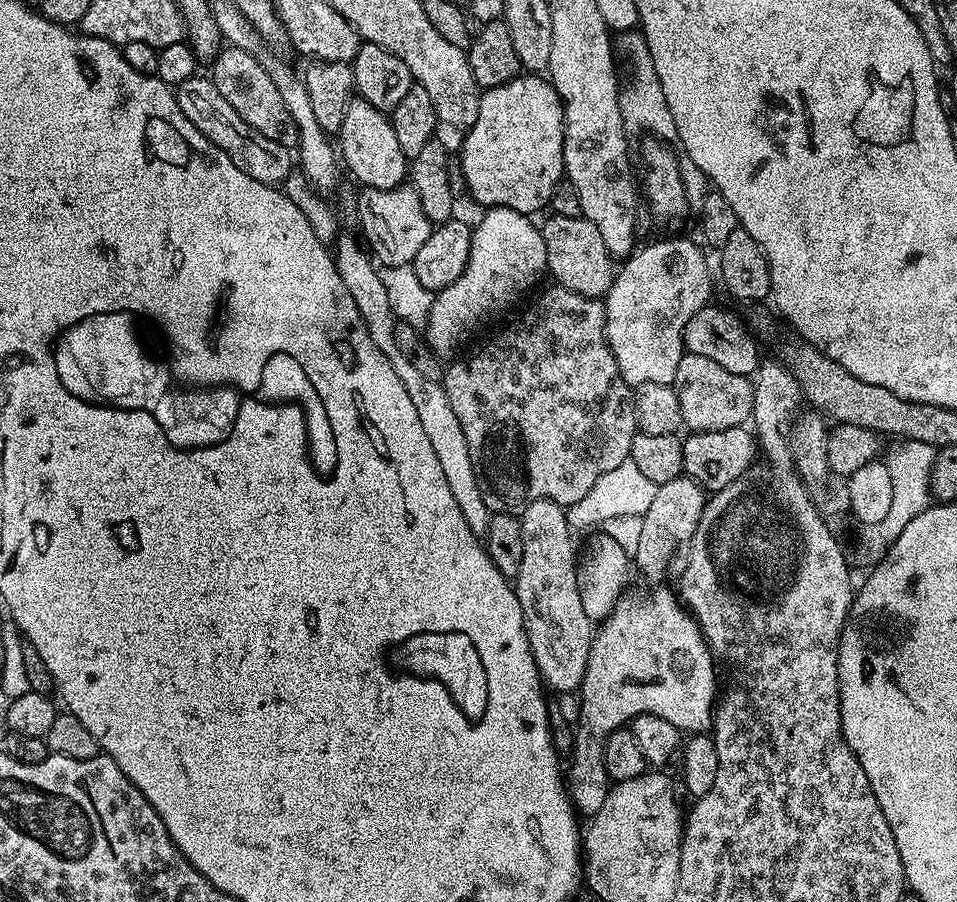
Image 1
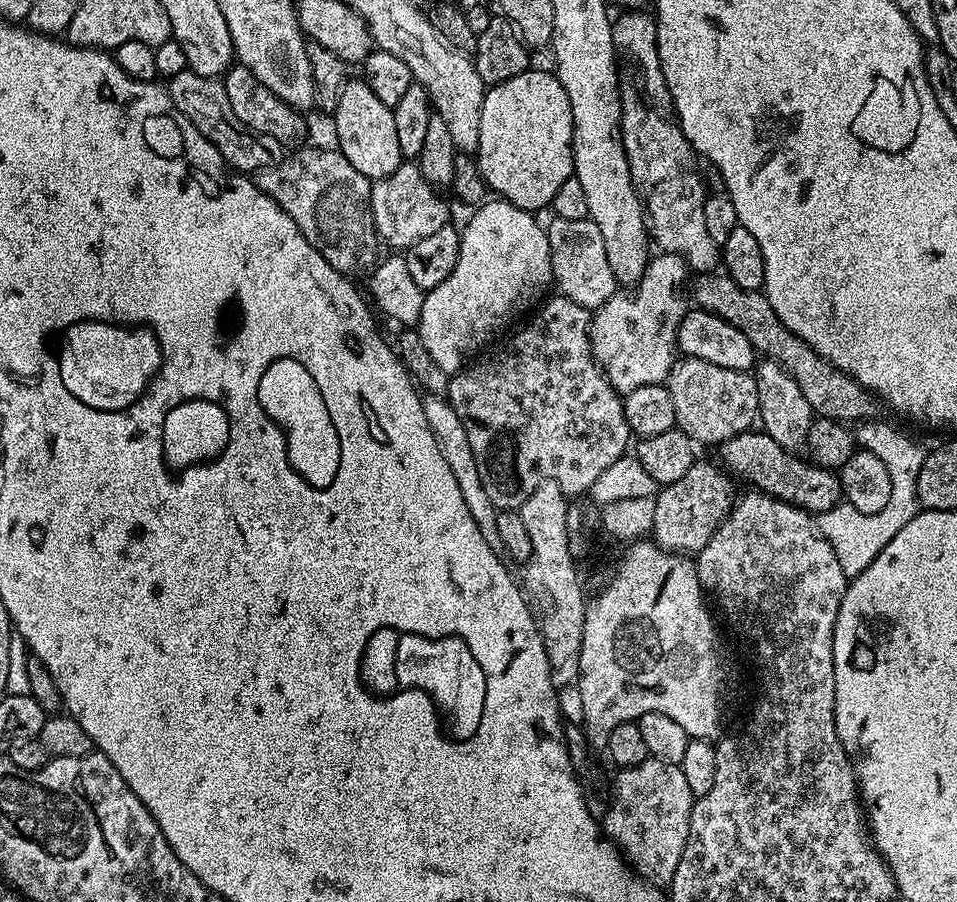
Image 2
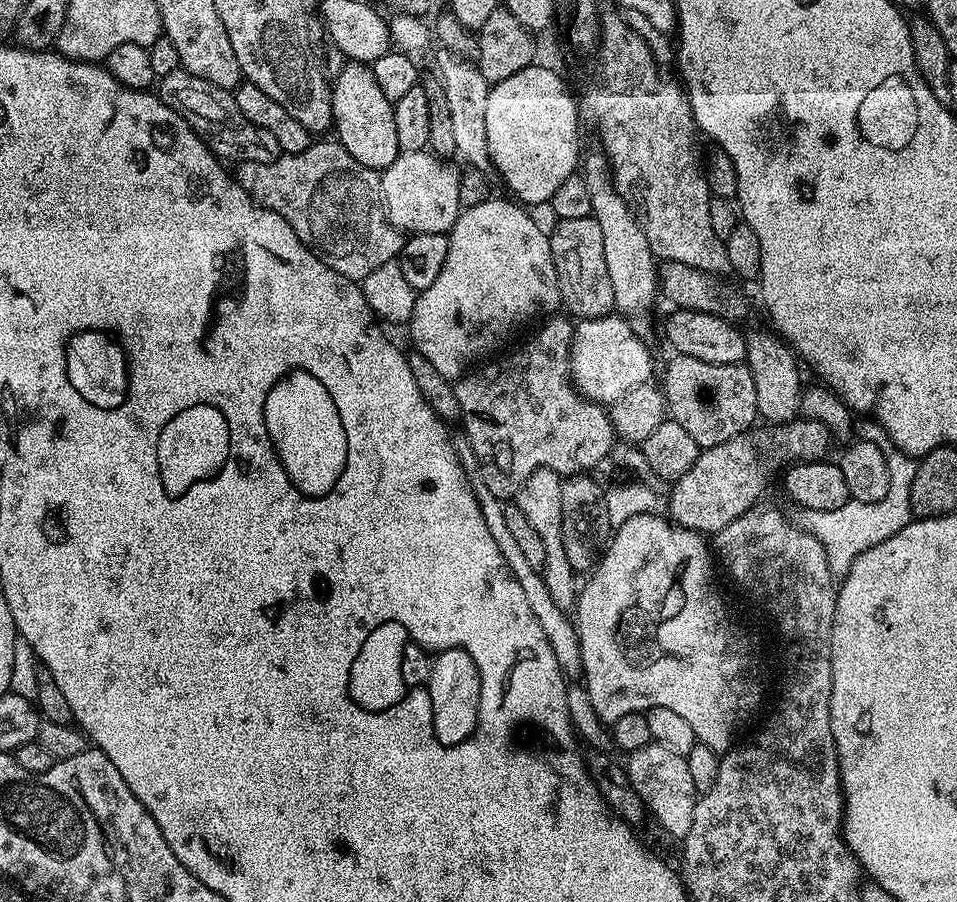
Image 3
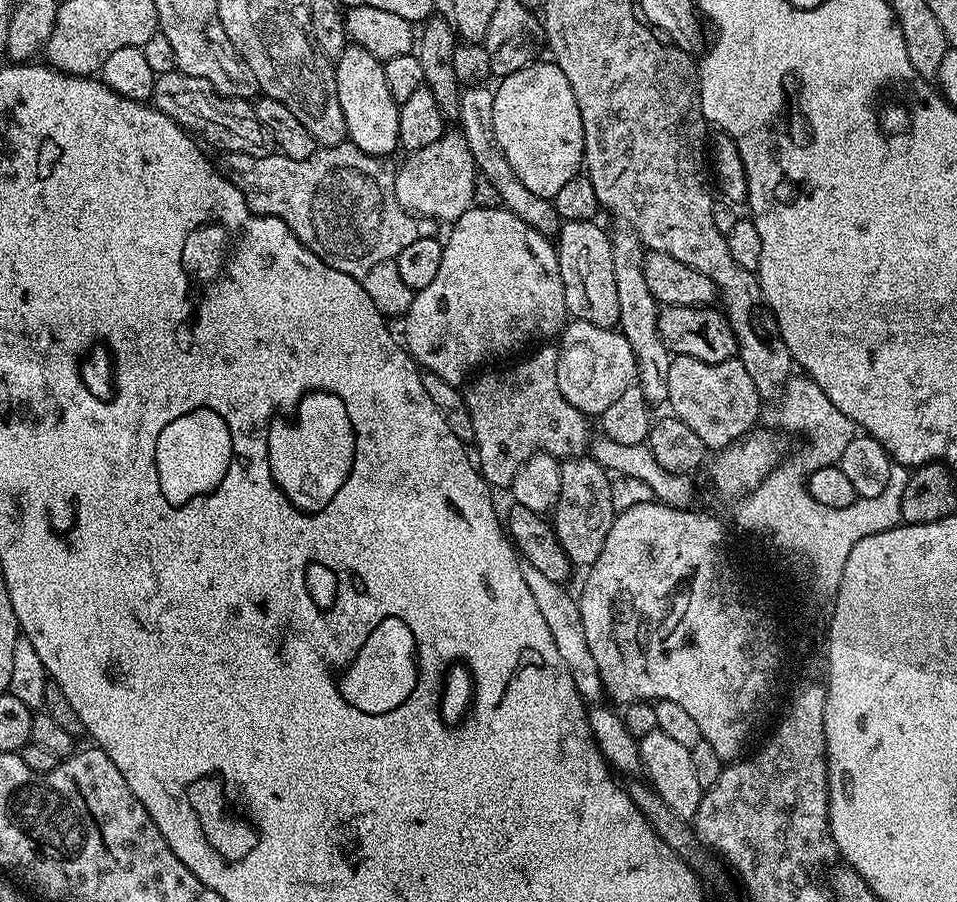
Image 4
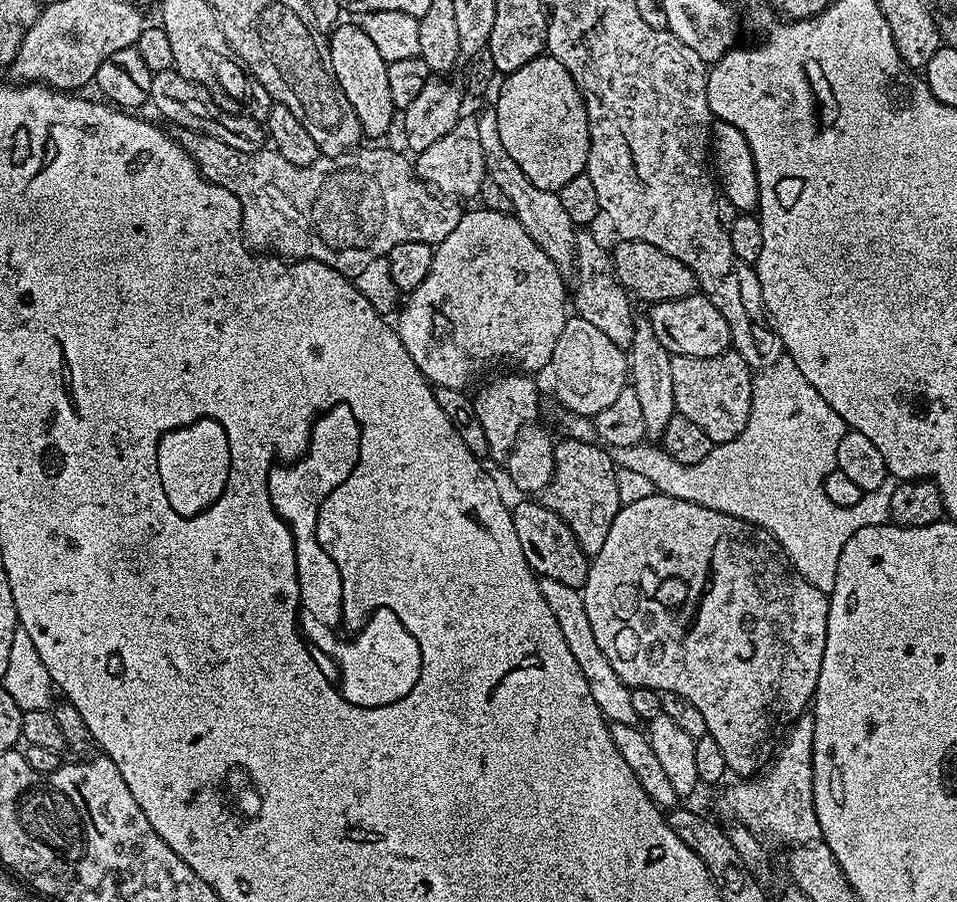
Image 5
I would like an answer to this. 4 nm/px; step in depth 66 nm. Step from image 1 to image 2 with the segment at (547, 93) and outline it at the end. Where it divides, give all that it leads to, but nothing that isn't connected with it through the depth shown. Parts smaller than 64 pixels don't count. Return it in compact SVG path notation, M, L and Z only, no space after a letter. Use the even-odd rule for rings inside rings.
M529 70L501 84L491 85L485 91L484 101L482 102L482 118L478 122L478 146L474 153L474 159L484 183L499 199L509 200L514 206L533 214L539 213L539 208L547 209L551 205L555 194L562 187L562 182L574 176L572 170L572 111L570 110L570 102L566 98L566 90L562 90L562 82L555 74L551 71L535 72L535 70Z

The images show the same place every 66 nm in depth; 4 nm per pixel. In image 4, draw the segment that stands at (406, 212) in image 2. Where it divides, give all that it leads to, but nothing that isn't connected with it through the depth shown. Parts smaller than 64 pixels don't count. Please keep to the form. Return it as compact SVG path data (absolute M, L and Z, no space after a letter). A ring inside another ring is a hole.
M450 130L422 150L407 153L404 165L395 169L394 194L404 211L426 220L455 222L473 207L474 186L478 179L476 163L463 133Z

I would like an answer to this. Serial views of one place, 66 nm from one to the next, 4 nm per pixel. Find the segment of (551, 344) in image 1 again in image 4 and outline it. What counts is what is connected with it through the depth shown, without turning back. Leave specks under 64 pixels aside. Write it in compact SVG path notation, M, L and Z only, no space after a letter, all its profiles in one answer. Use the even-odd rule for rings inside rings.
M540 348L533 356L528 356L525 360L510 365L509 368L500 368L497 372L486 373L485 376L477 375L467 385L464 401L470 410L470 422L474 422L474 447L476 447L474 456L480 472L493 489L511 489L514 474L518 474L520 467L536 452L545 452L557 458L571 458L585 455L589 451L589 417L574 406L570 406L570 402L566 402L562 390L558 388L557 370L557 349Z

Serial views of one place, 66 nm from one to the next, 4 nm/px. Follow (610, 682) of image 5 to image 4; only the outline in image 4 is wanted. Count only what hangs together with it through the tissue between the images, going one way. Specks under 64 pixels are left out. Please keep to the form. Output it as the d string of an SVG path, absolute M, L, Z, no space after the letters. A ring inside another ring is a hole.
M522 563L522 578L526 578L526 586L530 586L530 594L534 594L534 602L546 618L546 626L550 626L550 634L554 634L554 642L558 650L562 650L562 658L566 658L566 666L572 671L574 682L580 695L588 702L600 702L605 699L604 683L598 674L598 662L594 662L594 654L590 654L590 645L586 642L586 630L582 628L582 614L577 597L567 592L564 584L554 582L550 578L534 570L534 566Z

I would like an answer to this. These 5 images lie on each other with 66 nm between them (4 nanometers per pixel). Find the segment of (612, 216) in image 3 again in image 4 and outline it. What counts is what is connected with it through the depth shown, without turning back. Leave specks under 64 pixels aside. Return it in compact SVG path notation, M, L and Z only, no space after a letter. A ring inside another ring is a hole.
M630 230L611 233L612 253L614 254L614 278L618 282L618 310L620 323L618 331L632 344L636 359L636 378L642 394L646 394L648 403L653 406L663 405L668 398L666 381L670 378L670 362L673 353L668 351L666 342L658 330L658 318L661 305L657 304L654 294L646 286L644 273L644 253L640 240Z

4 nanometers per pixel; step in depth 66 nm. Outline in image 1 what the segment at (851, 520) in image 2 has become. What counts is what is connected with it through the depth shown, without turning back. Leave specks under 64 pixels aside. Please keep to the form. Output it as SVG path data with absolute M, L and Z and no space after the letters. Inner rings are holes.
M904 440L889 456L886 463L890 474L894 478L894 503L890 505L890 514L882 518L882 522L869 524L864 531L864 556L871 562L879 561L880 557L888 553L892 543L906 530L906 525L914 522L918 514L922 514L933 503L932 495L932 471L938 449L926 442L917 440Z

